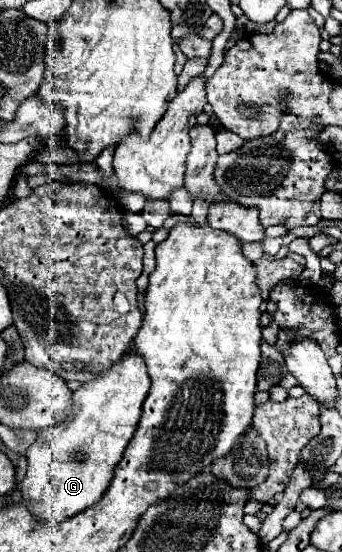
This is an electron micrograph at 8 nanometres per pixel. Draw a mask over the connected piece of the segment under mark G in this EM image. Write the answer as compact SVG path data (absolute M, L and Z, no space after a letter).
M130 351L112 369L74 391L72 415L60 425L42 429L36 443L26 451L28 473L20 483L20 491L36 517L60 523L104 495L114 467L136 431L148 389L150 377L144 361Z

